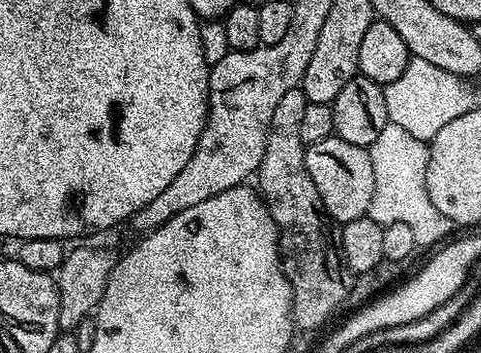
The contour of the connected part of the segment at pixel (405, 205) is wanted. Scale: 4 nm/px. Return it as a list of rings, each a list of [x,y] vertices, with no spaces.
[[[389,123],[382,127],[382,132],[378,134],[378,139],[367,148],[370,155],[370,163],[374,167],[374,199],[370,199],[368,208],[368,217],[374,219],[374,223],[385,226],[390,223],[406,223],[412,229],[414,234],[414,243],[417,247],[424,245],[439,246],[444,236],[451,229],[454,229],[454,222],[446,219],[434,203],[430,203],[430,195],[426,191],[426,167],[430,163],[430,151],[428,150],[429,142],[422,139],[414,139],[414,135],[409,135],[405,129]]]

